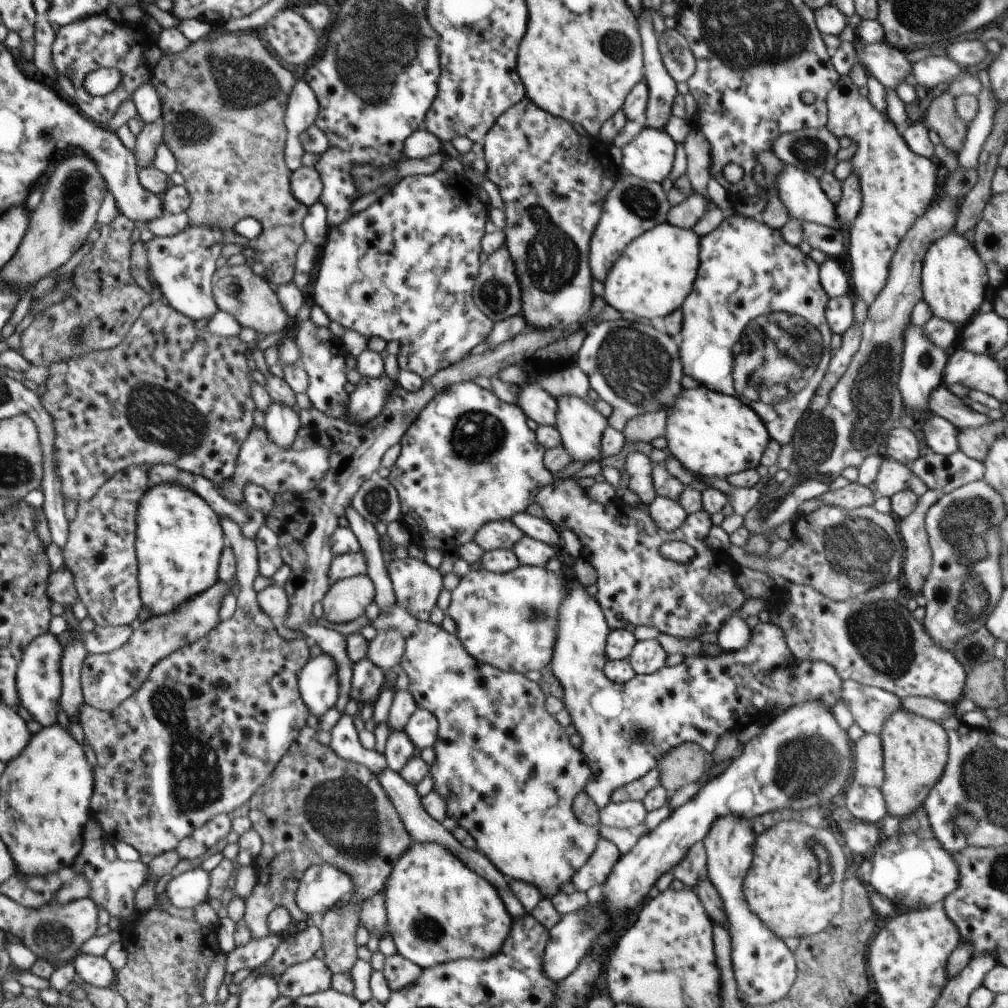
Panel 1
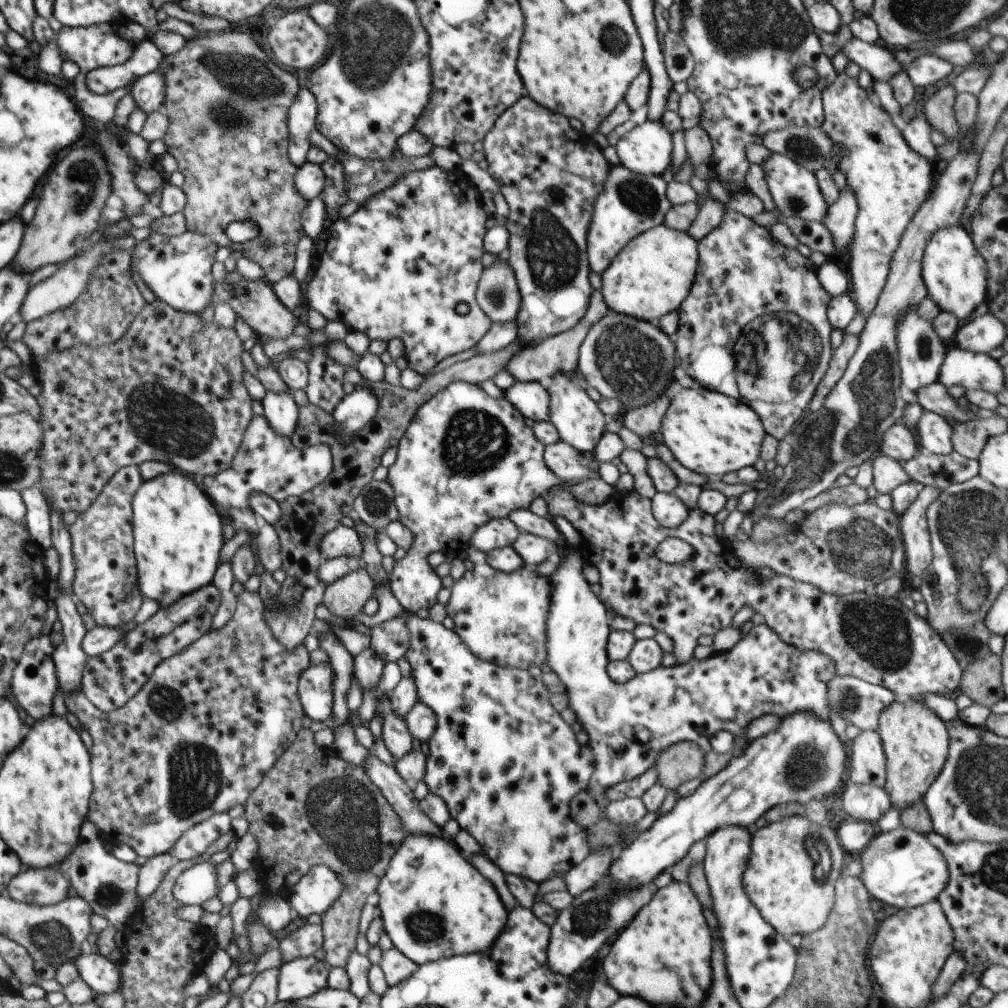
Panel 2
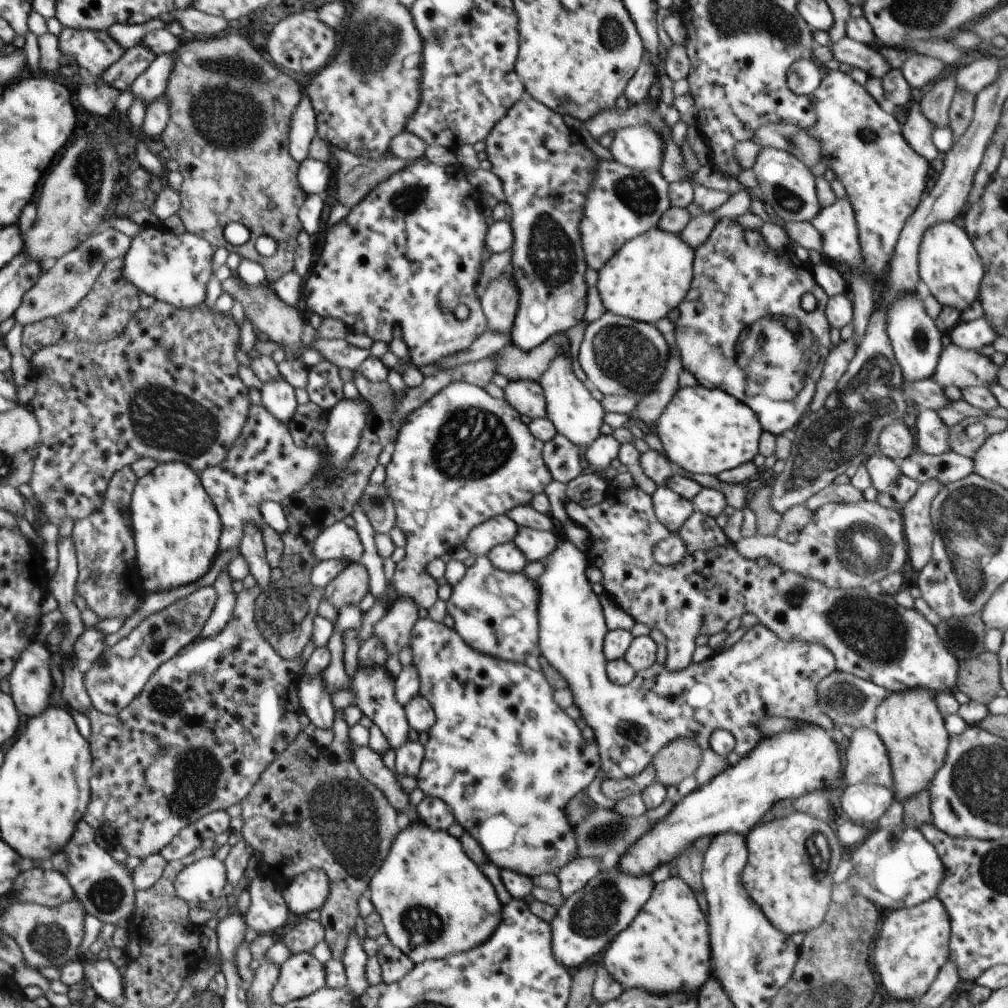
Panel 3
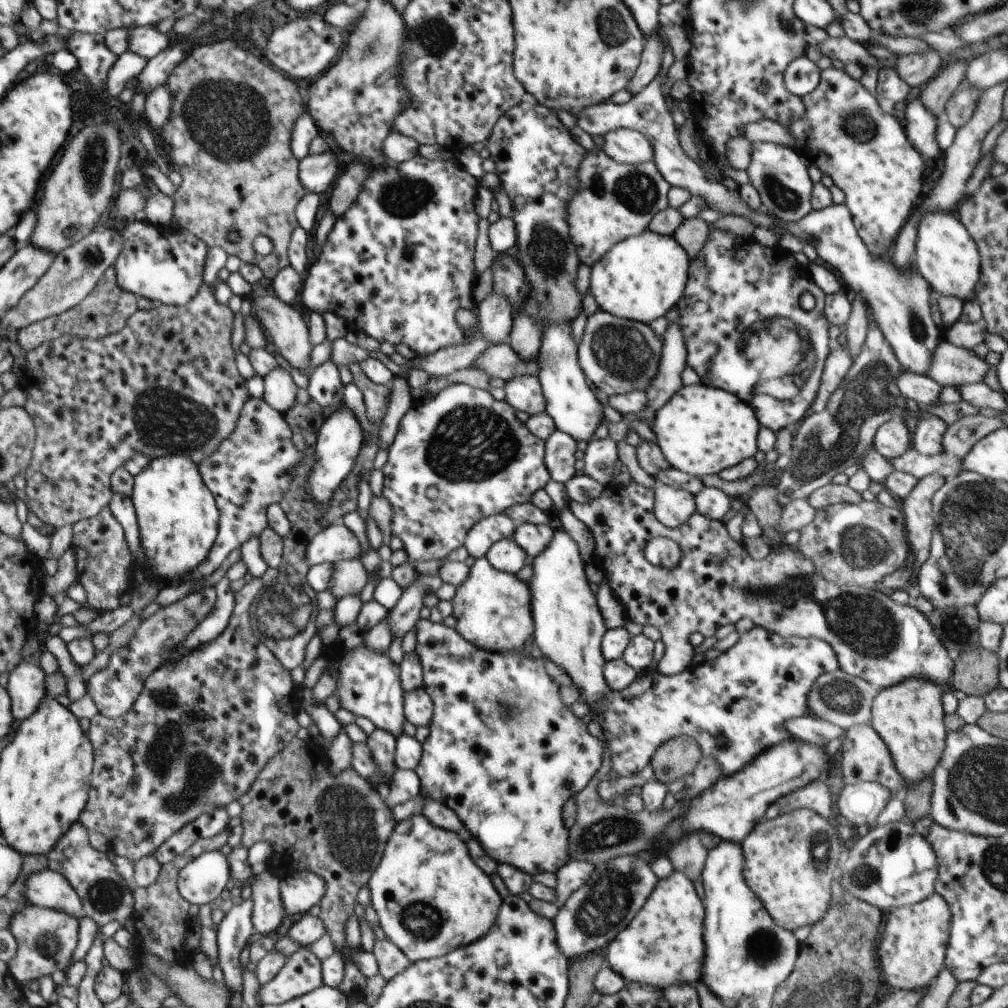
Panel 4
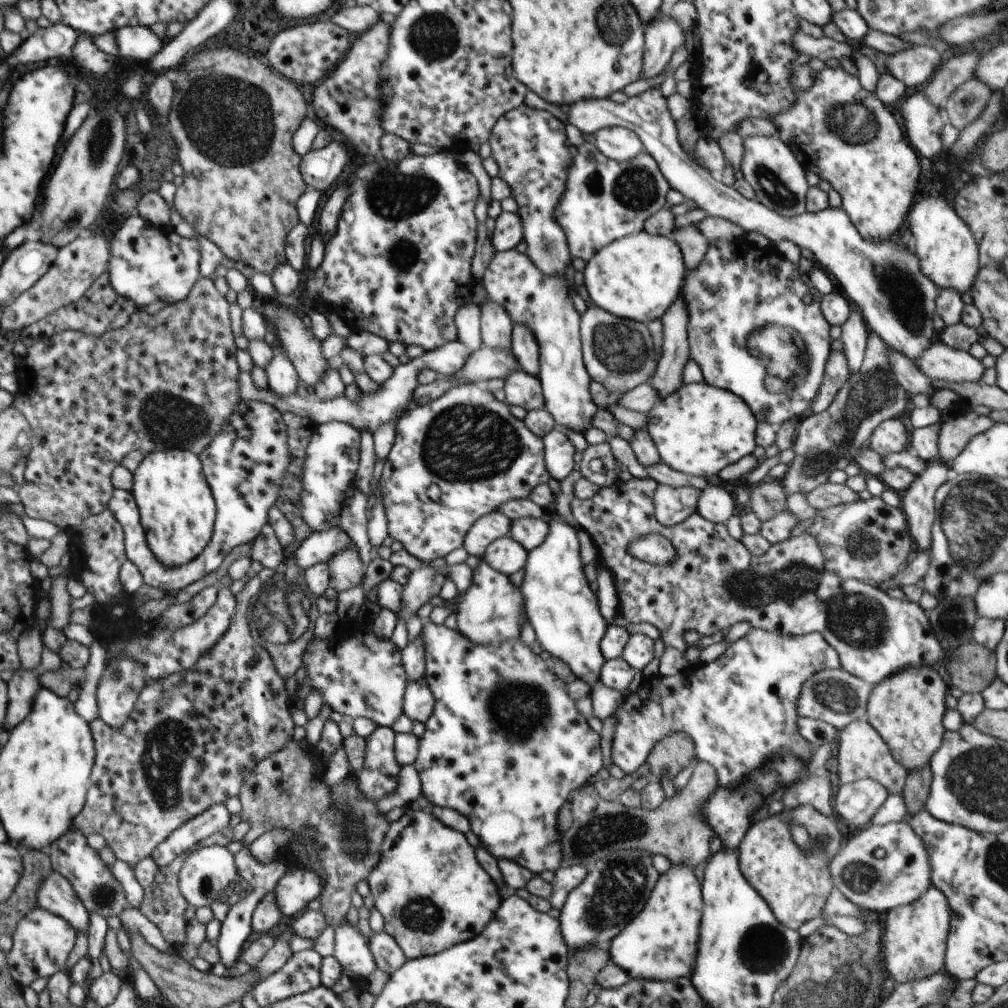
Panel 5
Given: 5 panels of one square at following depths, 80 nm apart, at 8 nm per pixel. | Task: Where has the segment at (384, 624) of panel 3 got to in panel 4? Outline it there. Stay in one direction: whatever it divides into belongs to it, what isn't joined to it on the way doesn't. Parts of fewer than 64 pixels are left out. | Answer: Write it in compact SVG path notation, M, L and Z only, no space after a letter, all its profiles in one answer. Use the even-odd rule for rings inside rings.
M418 574L418 580L403 590L400 600L394 608L389 610L387 624L390 627L392 638L403 639L420 620L420 610L423 607L423 598L428 591L436 592L444 584L438 576Z

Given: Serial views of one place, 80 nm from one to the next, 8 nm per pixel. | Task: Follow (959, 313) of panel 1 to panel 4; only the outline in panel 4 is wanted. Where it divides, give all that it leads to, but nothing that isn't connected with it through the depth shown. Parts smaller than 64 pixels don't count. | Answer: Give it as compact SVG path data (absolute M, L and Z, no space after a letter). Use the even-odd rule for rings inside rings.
M925 211L921 215L913 264L914 270L926 280L935 296L956 297L963 302L974 295L981 273L978 247L953 212Z

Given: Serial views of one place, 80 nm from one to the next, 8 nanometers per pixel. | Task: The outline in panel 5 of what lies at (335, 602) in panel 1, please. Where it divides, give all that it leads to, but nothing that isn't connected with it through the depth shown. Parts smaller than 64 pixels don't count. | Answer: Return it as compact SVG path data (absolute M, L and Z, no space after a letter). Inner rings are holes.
M353 544L352 547L334 555L329 564L329 587L338 593L358 586L364 579L365 566L359 552Z

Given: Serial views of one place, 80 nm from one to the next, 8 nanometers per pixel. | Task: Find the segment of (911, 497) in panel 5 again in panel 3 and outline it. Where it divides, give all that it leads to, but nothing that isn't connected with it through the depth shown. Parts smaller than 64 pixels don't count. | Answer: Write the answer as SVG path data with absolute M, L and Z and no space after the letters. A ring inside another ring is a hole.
M936 480L922 483L917 493L900 508L908 560L918 572L932 558L931 546L935 531L931 521L931 504L941 488L942 485Z

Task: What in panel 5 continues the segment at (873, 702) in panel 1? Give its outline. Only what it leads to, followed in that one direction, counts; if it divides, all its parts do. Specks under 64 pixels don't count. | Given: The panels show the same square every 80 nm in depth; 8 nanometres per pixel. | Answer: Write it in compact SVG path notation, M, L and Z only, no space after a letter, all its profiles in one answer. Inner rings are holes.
M842 668L821 670L803 684L797 704L799 716L818 718L841 731L851 722L866 719L868 699L873 688L873 685Z

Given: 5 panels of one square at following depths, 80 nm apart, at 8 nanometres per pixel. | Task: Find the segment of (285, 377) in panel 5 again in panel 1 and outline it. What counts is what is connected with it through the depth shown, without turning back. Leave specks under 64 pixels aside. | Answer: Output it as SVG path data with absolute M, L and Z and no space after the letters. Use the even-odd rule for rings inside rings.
M273 401L265 412L264 429L268 438L281 449L292 448L299 428L299 415L290 407Z

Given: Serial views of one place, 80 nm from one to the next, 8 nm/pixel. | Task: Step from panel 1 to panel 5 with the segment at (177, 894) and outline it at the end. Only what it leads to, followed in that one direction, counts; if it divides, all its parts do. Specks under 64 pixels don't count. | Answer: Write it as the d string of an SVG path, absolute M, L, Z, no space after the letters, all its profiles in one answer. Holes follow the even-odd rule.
M212 845L195 850L184 861L179 872L179 889L188 904L196 908L210 906L215 900L224 900L224 890L231 882L237 882L238 878L233 854L226 847Z

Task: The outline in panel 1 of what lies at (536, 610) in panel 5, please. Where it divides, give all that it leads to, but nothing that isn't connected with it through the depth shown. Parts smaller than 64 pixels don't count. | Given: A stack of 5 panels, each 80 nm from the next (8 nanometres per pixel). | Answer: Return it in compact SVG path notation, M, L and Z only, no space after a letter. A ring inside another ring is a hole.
M576 578L574 580L567 579L568 590L562 604L559 608L558 618L559 626L556 637L556 642L553 650L553 657L549 664L552 668L554 676L559 680L564 690L563 705L570 714L571 723L577 730L577 733L582 738L582 744L579 748L581 753L585 756L585 761L588 763L592 776L585 784L585 791L588 796L596 803L599 809L603 809L611 800L610 796L615 792L616 788L620 786L626 786L628 783L634 782L639 778L642 778L649 770L656 769L658 763L667 754L668 751L675 749L682 743L696 743L700 745L705 752L713 752L714 747L717 745L719 738L728 730L736 730L741 732L748 725L753 725L763 719L763 714L766 712L766 707L772 707L777 712L783 711L785 708L792 706L793 704L800 704L808 699L821 700L830 710L841 699L841 688L843 679L836 672L833 666L830 666L824 661L809 661L804 659L798 661L791 650L788 648L785 632L777 624L772 621L762 623L760 621L753 628L753 635L748 643L747 647L740 649L739 651L724 651L719 655L692 655L687 656L675 666L665 666L656 672L649 675L635 675L632 680L628 682L615 683L612 682L603 671L604 665L607 663L608 658L606 654L607 636L609 635L610 627L607 625L607 619L602 612L601 606L595 597L590 597L586 592L586 588L583 587Z

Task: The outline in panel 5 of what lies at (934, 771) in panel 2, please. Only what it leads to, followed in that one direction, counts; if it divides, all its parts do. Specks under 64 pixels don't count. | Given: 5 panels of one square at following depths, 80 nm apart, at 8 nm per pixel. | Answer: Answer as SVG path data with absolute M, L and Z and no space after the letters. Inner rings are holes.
M936 668L904 669L875 685L867 704L866 720L876 729L892 756L908 773L929 765L932 755L942 746L946 732L943 725L945 698L949 690Z

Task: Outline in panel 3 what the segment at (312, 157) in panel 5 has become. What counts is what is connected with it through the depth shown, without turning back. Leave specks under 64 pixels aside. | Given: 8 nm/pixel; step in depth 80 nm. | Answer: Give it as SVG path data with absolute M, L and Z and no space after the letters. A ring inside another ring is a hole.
M306 158L299 163L298 184L308 196L324 196L334 170L332 164Z

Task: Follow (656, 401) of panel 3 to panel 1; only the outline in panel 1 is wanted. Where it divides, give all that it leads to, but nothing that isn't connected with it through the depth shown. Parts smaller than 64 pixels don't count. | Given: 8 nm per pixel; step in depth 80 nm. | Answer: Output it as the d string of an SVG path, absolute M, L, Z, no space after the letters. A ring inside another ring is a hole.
M659 410L655 413L646 413L634 417L624 427L625 445L623 449L614 456L600 459L601 466L607 468L612 466L621 473L625 470L625 462L628 455L634 452L639 443L651 443L654 438L665 436L667 427L667 410Z

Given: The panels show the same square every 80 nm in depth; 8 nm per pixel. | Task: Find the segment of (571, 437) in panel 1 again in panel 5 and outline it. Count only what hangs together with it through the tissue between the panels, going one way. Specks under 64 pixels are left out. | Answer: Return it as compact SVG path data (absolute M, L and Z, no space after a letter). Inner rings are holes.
M516 249L495 253L482 278L488 299L502 305L513 324L525 324L539 344L539 373L545 409L559 428L583 432L599 409L589 391L591 378L586 370L578 314L569 295L564 277L543 275L530 259Z

